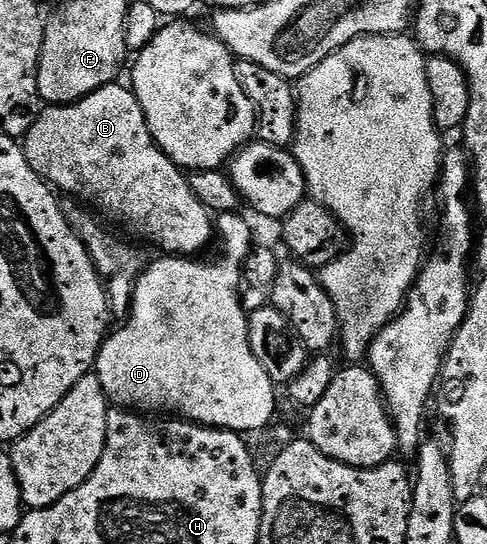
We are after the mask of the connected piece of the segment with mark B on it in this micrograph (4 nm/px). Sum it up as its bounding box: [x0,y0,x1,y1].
[23,81,215,257]

